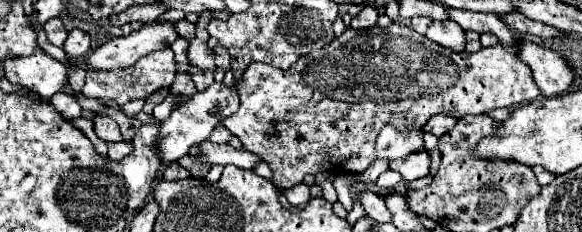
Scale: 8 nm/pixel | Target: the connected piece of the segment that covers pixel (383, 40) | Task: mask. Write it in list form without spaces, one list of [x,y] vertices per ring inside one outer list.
[[[398,21],[386,29],[346,29],[326,45],[324,55],[304,55],[288,71],[252,63],[244,71],[238,89],[240,109],[226,117],[226,127],[242,141],[244,149],[260,155],[270,165],[274,179],[286,189],[302,183],[306,173],[340,175],[366,171],[376,159],[376,137],[386,123],[404,131],[406,127],[422,127],[436,113],[452,117],[478,115],[500,107],[526,105],[540,97],[536,83],[532,83],[530,69],[518,63],[514,51],[502,45],[482,47],[478,53],[446,51]]]

